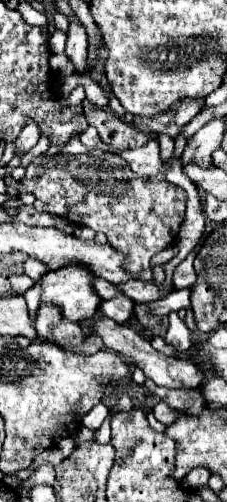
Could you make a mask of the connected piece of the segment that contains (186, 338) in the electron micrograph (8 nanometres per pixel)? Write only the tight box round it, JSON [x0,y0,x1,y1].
[164,313,192,351]

